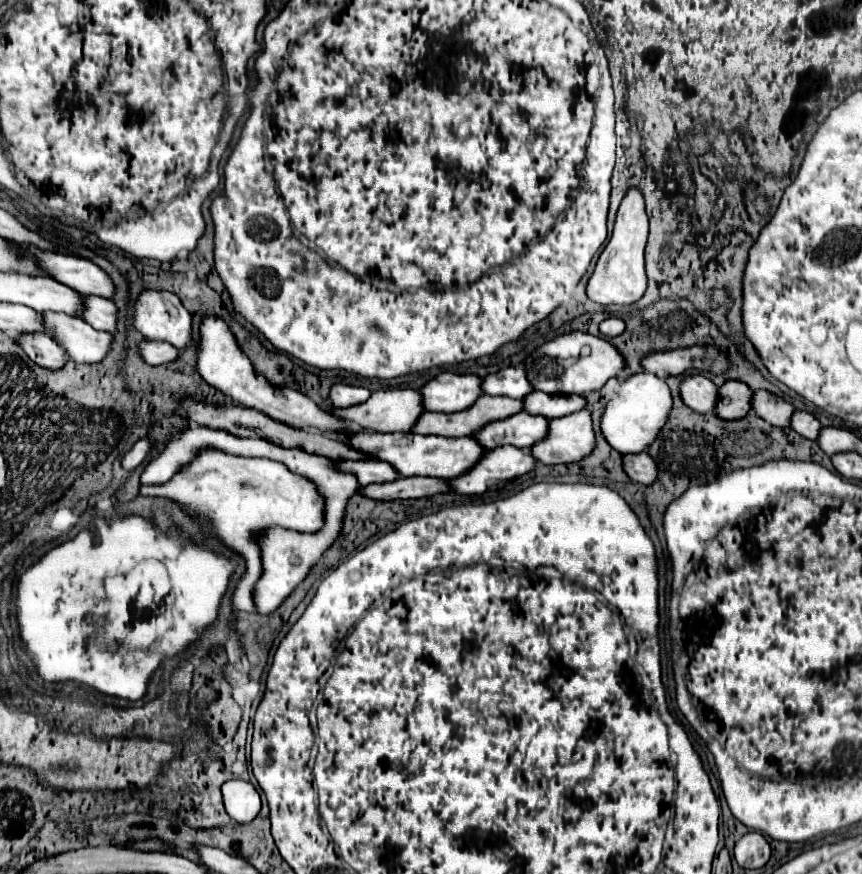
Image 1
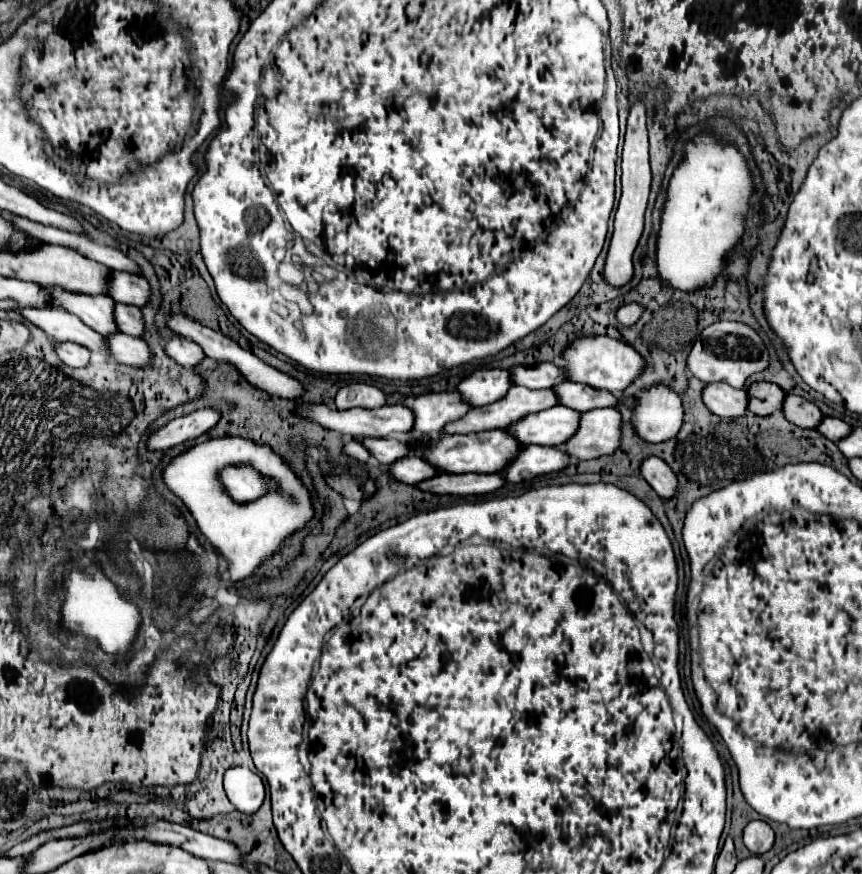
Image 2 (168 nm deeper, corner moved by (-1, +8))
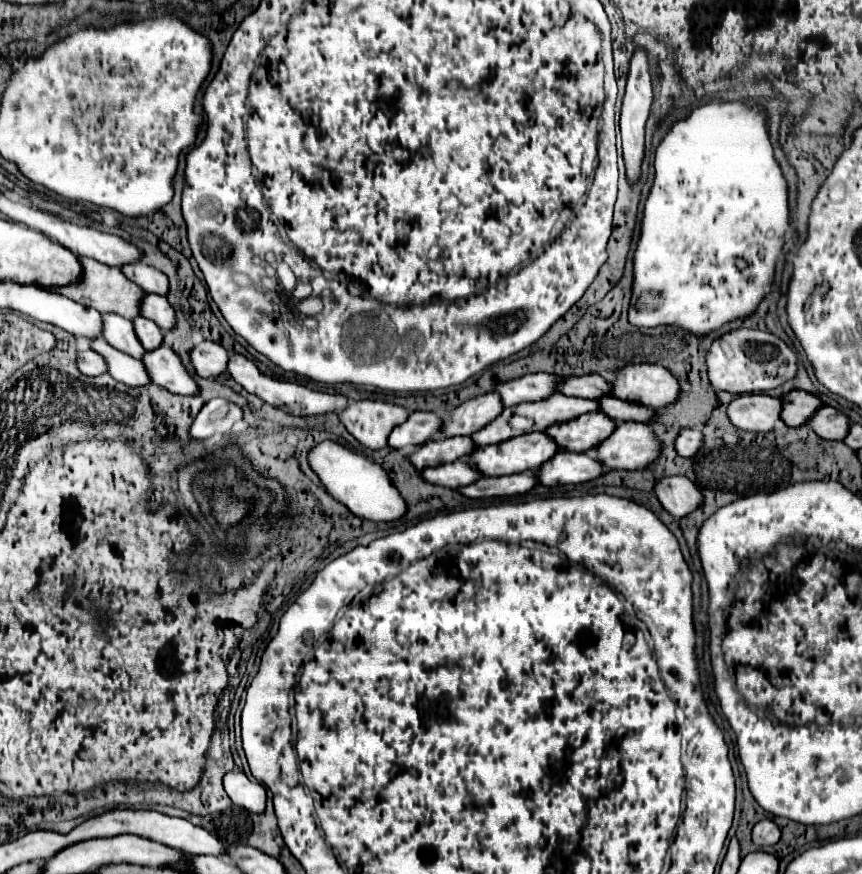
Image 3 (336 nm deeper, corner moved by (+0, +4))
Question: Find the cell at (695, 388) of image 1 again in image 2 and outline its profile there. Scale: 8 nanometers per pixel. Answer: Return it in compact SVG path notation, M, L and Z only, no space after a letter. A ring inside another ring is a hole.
M725 382L707 384L705 390L703 390L703 400L705 400L707 408L721 418L745 416L747 406L749 406L745 388L737 390L737 388L731 388L729 384L725 384Z

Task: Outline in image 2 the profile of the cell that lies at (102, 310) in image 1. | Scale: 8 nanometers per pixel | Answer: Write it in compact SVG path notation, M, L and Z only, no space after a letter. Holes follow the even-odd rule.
M117 304L115 306L115 320L117 320L117 326L123 334L129 334L135 338L143 336L145 320L141 314L141 308L129 306L129 304Z

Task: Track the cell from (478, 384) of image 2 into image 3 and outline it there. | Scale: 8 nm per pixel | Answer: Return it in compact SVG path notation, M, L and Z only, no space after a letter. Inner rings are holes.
M526 374L508 382L498 382L492 390L498 392L500 400L504 406L514 406L514 404L522 404L522 402L534 402L534 400L542 400L550 394L554 394L554 386L556 382L562 380L556 374Z

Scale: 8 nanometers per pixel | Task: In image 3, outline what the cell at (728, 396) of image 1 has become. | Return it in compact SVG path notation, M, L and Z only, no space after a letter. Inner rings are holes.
M792 390L784 394L780 400L782 400L780 418L786 426L806 424L806 420L816 412L816 408L822 406L822 402L814 394L808 394L802 390Z

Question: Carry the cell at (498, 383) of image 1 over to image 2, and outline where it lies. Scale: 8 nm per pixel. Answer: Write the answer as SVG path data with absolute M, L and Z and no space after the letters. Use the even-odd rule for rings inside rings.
M541 362L535 366L515 366L511 372L513 382L527 388L553 388L567 380L565 370L551 362Z

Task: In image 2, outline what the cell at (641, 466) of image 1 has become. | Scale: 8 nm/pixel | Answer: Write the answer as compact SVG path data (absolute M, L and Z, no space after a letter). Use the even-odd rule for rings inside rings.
M651 456L647 458L643 464L641 464L641 474L643 478L649 482L649 486L663 498L663 500L669 500L671 496L675 496L675 488L677 488L677 480L675 480L675 472L671 472L671 468Z

